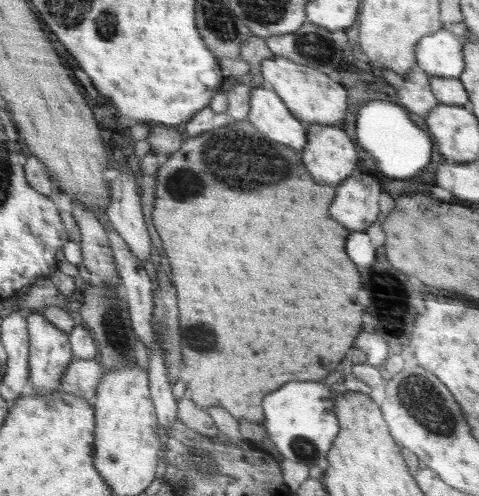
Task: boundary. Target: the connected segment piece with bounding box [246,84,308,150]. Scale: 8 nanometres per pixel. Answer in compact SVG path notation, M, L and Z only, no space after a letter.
M254 84L246 121L276 142L298 150L307 144L308 124L291 114L291 109L272 87Z

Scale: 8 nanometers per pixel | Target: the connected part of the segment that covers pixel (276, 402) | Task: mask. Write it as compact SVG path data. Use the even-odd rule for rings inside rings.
M288 382L284 390L276 390L276 394L264 402L263 424L269 439L284 459L308 467L318 466L322 471L327 469L328 452L339 435L339 422L334 410L336 397L339 397L337 391L320 382Z

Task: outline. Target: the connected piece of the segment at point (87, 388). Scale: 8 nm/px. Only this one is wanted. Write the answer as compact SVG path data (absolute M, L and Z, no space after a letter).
M74 358L62 376L60 390L79 395L94 405L95 391L103 374L104 368L95 359Z

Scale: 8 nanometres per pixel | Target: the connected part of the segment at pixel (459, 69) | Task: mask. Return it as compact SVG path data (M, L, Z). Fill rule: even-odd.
M438 30L424 37L416 46L418 65L432 77L456 78L463 72L462 42L448 30Z

